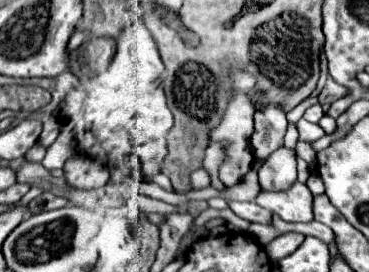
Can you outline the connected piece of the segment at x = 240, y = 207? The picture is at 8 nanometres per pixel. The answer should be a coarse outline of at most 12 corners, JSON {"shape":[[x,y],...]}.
{"shape":[[229,202],[249,222],[269,224],[273,214],[255,202]]}

